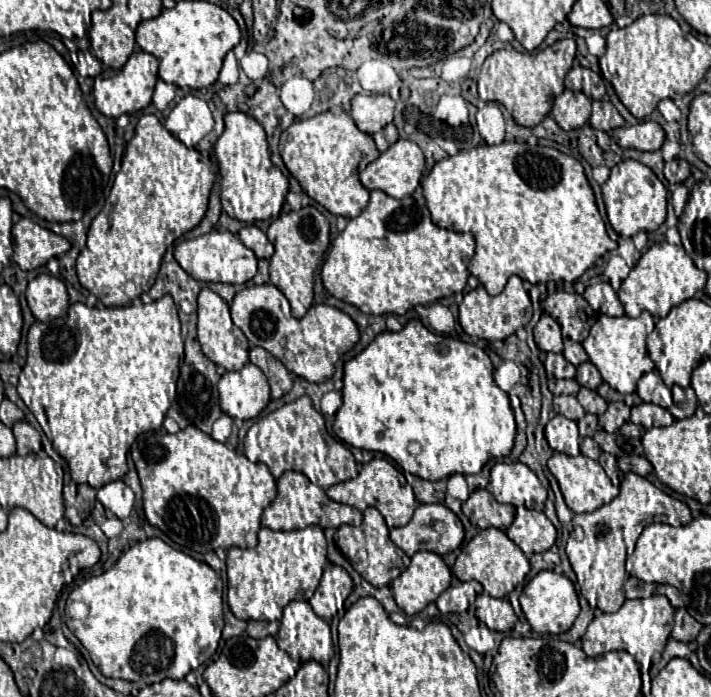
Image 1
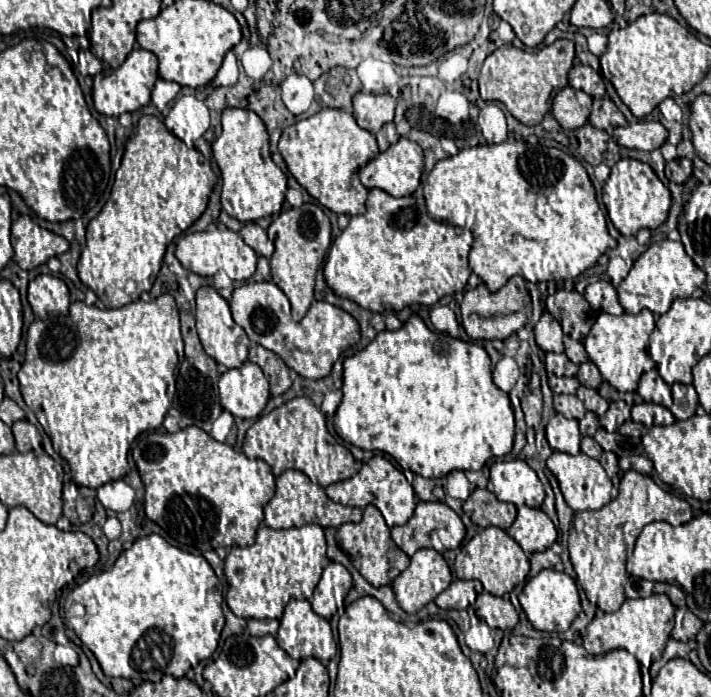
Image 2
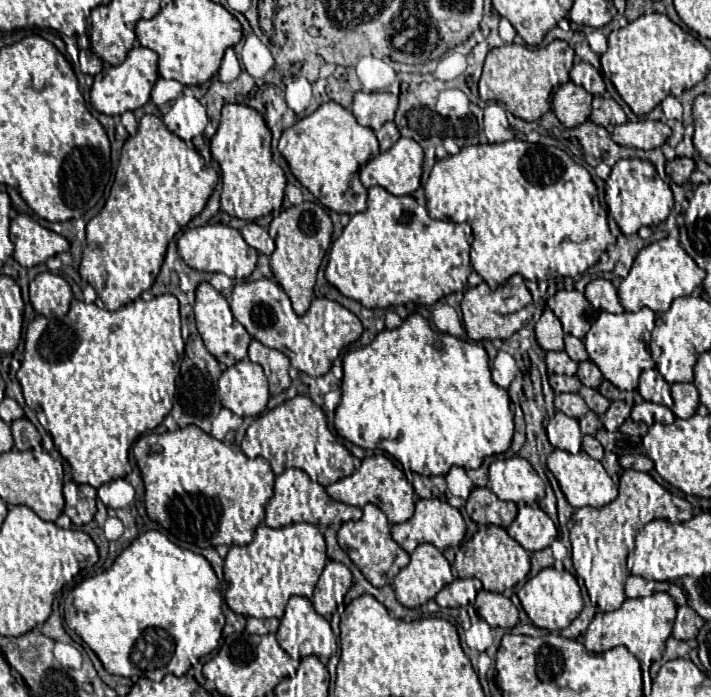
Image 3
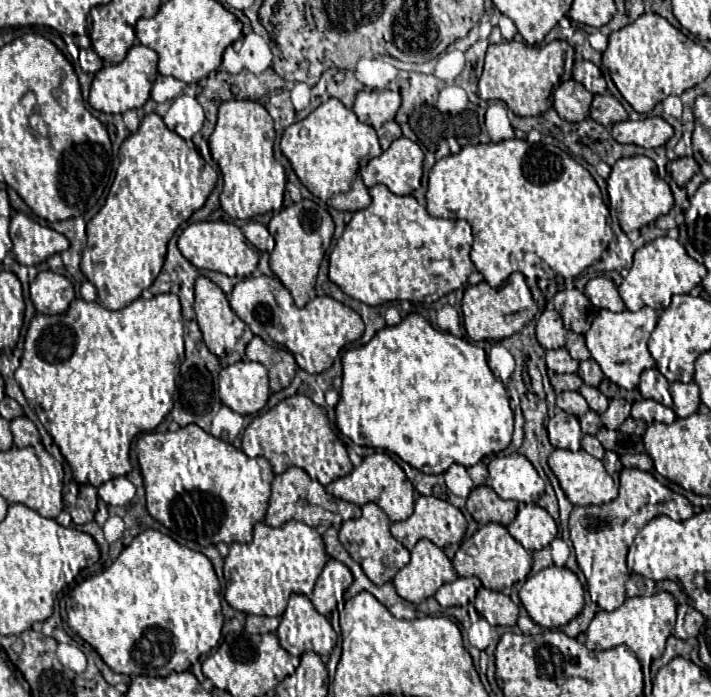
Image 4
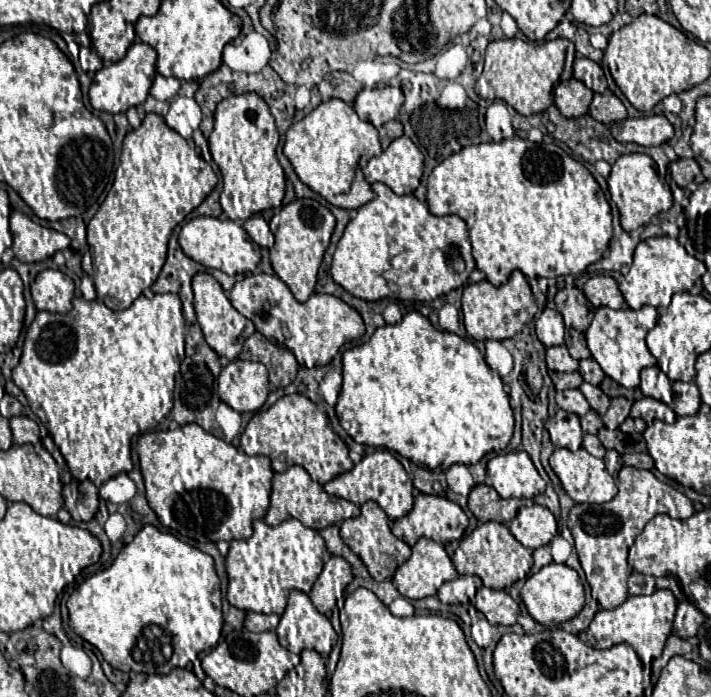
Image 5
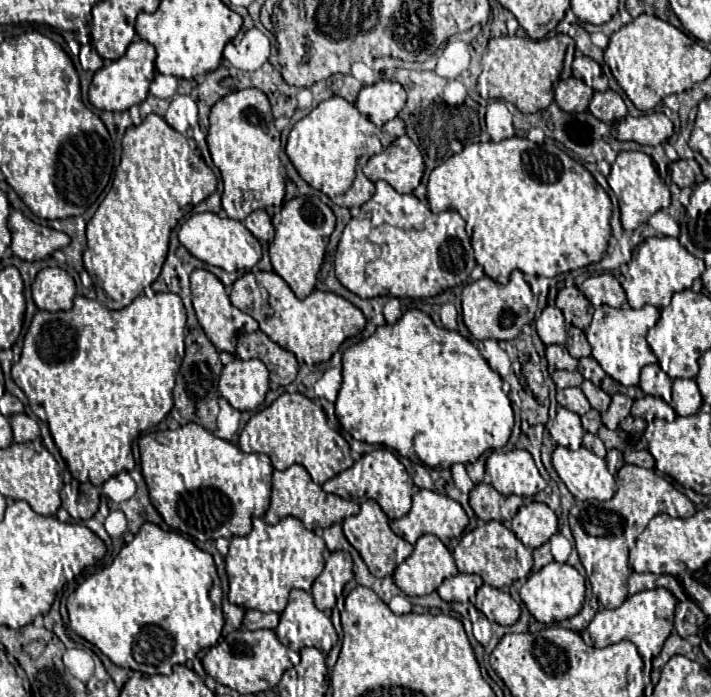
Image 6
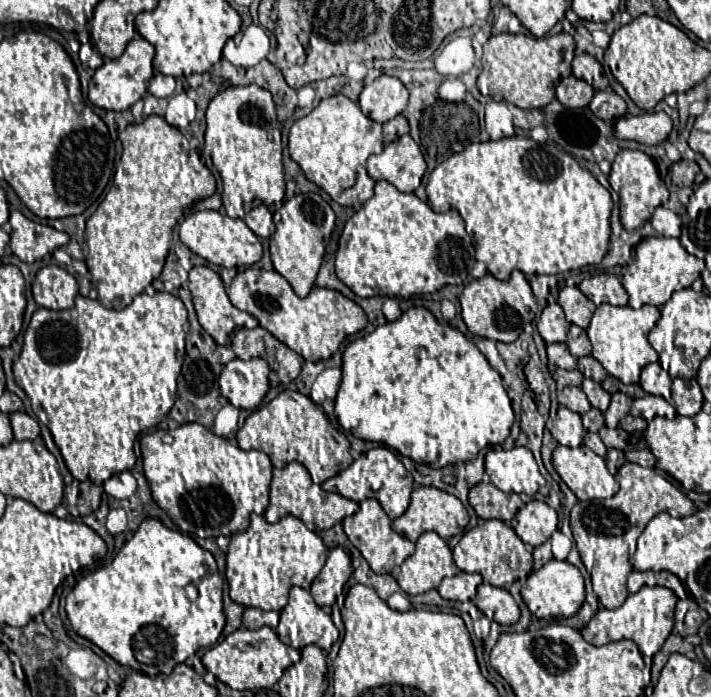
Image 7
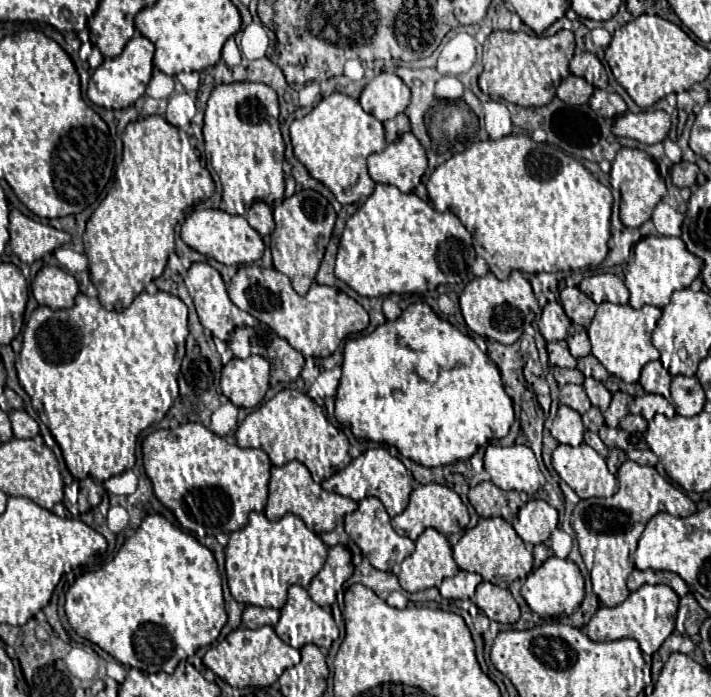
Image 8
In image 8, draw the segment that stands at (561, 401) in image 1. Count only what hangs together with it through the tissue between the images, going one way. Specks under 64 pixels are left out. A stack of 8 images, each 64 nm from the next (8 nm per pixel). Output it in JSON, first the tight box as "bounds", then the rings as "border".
{"bounds":[560,384,592,414],"border":[[[566,384],[560,390],[560,402],[566,404],[566,406],[570,406],[572,410],[576,410],[580,414],[584,414],[592,406],[590,400],[588,400],[588,396],[586,396],[586,392],[584,392],[584,388],[578,386],[578,384]]]}

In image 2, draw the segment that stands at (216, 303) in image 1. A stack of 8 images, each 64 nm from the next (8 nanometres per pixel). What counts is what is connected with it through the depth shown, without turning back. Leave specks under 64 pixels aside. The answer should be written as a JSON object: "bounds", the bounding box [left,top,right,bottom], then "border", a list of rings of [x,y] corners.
{"bounds":[196,286,250,368],"border":[[[202,286],[196,292],[196,328],[206,354],[214,358],[218,364],[226,368],[240,368],[248,360],[250,340],[246,332],[232,320],[228,302],[212,286]]]}

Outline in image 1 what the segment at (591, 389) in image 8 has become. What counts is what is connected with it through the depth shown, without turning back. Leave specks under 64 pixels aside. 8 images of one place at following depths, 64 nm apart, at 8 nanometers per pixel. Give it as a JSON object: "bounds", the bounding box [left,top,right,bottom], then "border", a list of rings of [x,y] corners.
{"bounds":[576,388,608,416],"border":[[[580,388],[580,392],[576,394],[576,398],[578,398],[578,402],[582,404],[582,408],[584,408],[586,412],[596,414],[596,416],[604,414],[606,408],[608,408],[606,400],[604,400],[596,390],[590,390],[590,388]]]}

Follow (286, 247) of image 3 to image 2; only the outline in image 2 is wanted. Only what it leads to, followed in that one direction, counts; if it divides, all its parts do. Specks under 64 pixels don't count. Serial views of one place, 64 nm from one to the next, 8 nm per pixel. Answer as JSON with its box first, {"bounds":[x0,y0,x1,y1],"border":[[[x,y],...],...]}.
{"bounds":[268,202,332,320],"border":[[[312,202],[302,204],[300,208],[290,208],[288,212],[280,214],[270,226],[268,236],[274,238],[276,250],[270,258],[272,280],[282,288],[292,304],[292,318],[302,320],[314,300],[314,280],[318,266],[324,262],[324,256],[332,242],[332,228],[330,220],[324,210]]]}

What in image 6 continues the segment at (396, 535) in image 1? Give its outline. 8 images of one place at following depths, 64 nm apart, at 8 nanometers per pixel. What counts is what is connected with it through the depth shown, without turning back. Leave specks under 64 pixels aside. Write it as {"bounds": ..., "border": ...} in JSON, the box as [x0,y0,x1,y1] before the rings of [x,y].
{"bounds":[392,490,468,544],"border":[[[420,490],[420,492],[416,492],[412,496],[412,508],[410,508],[410,512],[406,516],[402,516],[402,518],[398,518],[398,520],[392,522],[394,534],[398,534],[400,538],[408,540],[410,544],[416,544],[416,540],[420,536],[424,536],[424,534],[434,534],[442,542],[450,542],[452,538],[460,538],[466,526],[468,526],[468,516],[466,516],[464,508],[456,500],[452,500],[452,498],[444,496],[444,494],[432,492],[432,490]]]}

